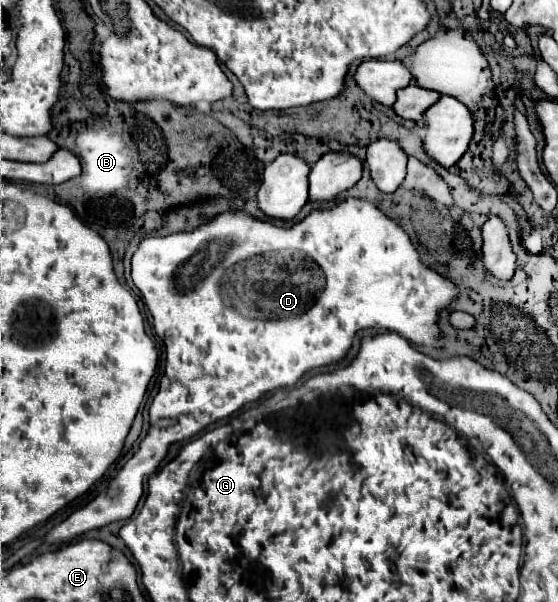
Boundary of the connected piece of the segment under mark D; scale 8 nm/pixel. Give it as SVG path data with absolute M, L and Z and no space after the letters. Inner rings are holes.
M347 199L345 203L327 209L327 211L311 211L309 217L305 217L301 223L293 225L291 229L281 229L269 221L255 221L251 215L247 213L221 213L215 219L211 219L209 223L201 225L199 229L193 231L183 231L183 233L173 233L169 237L149 237L143 239L139 249L133 255L131 261L131 277L135 287L141 291L145 305L149 307L151 315L153 315L153 327L155 333L163 339L165 343L165 375L161 377L159 383L159 393L155 395L151 409L149 409L149 417L151 417L151 427L147 437L141 441L139 451L123 465L123 469L117 473L117 477L111 481L111 485L107 487L107 491L99 493L91 503L87 503L83 509L77 509L75 513L71 513L65 521L61 521L59 525L55 525L45 537L43 537L43 545L61 545L61 543L69 543L71 539L83 535L85 531L91 529L99 529L109 525L111 521L121 521L133 515L139 499L141 499L141 483L143 477L153 475L157 471L157 465L161 463L161 459L167 455L167 449L173 441L185 441L191 439L195 433L199 433L201 429L205 429L209 423L215 423L219 419L229 417L231 413L235 413L237 409L241 409L245 403L257 401L265 391L273 391L279 387L291 387L295 385L305 371L315 369L315 367L323 367L329 363L337 363L343 359L343 355L347 353L347 349L351 347L353 335L359 329L365 327L375 327L375 329L389 329L389 331L397 331L401 337L405 337L407 341L419 345L419 347L437 347L439 341L439 329L437 329L437 313L447 307L451 303L451 299L457 295L457 287L441 277L437 271L425 267L419 259L417 249L413 247L413 243L409 241L407 233L395 223L391 221L387 215L383 215L375 205L363 201L363 199ZM241 249L257 249L257 253L241 253ZM239 309L255 309L255 317L247 317L243 315L243 311Z

